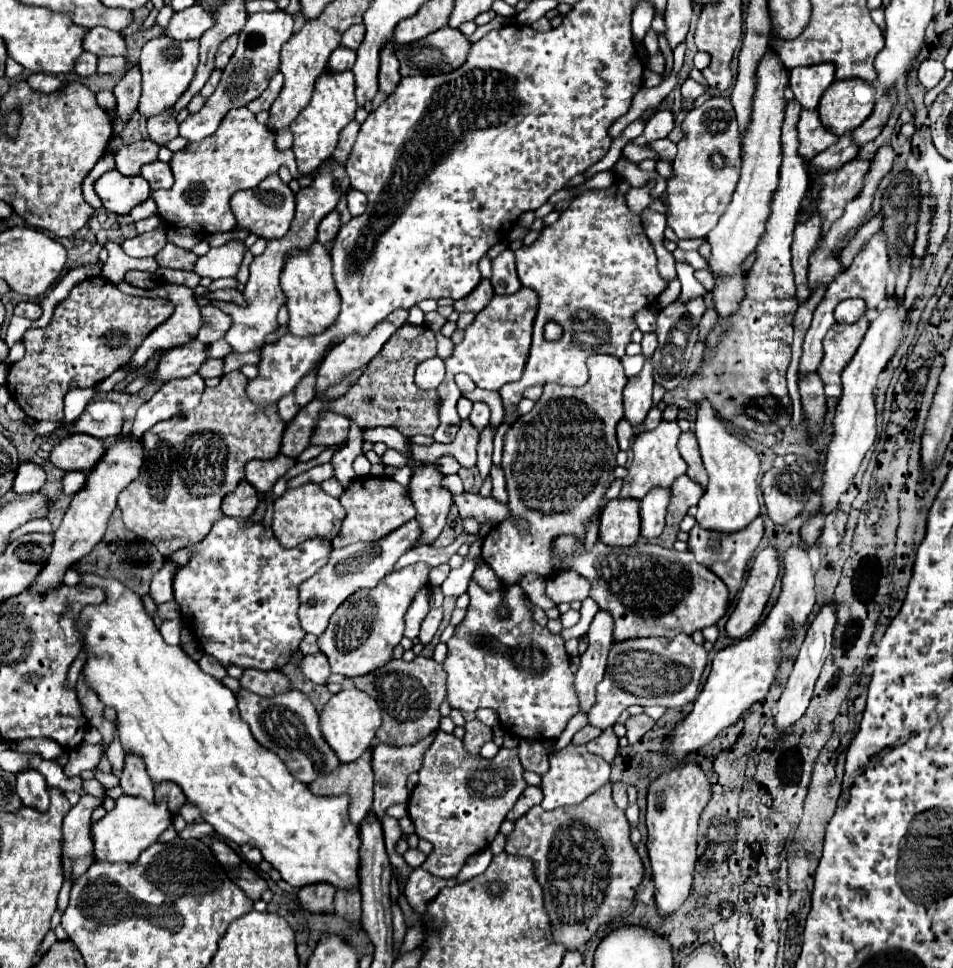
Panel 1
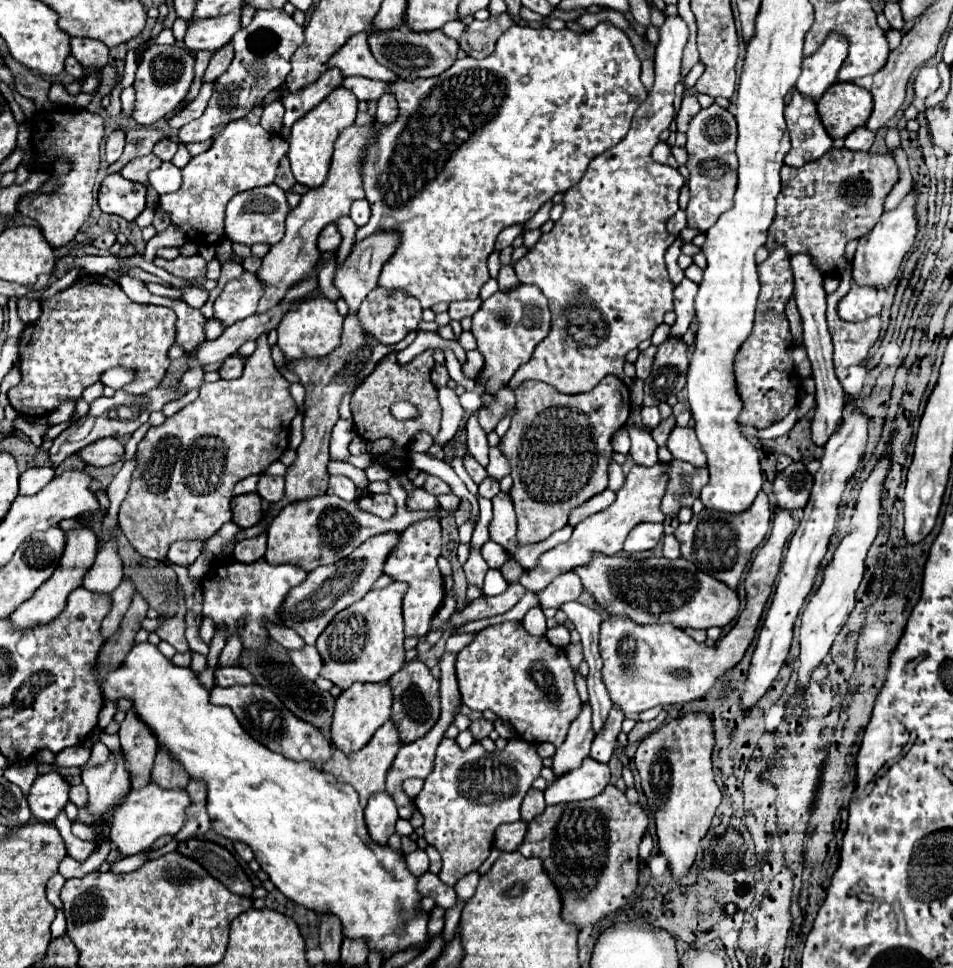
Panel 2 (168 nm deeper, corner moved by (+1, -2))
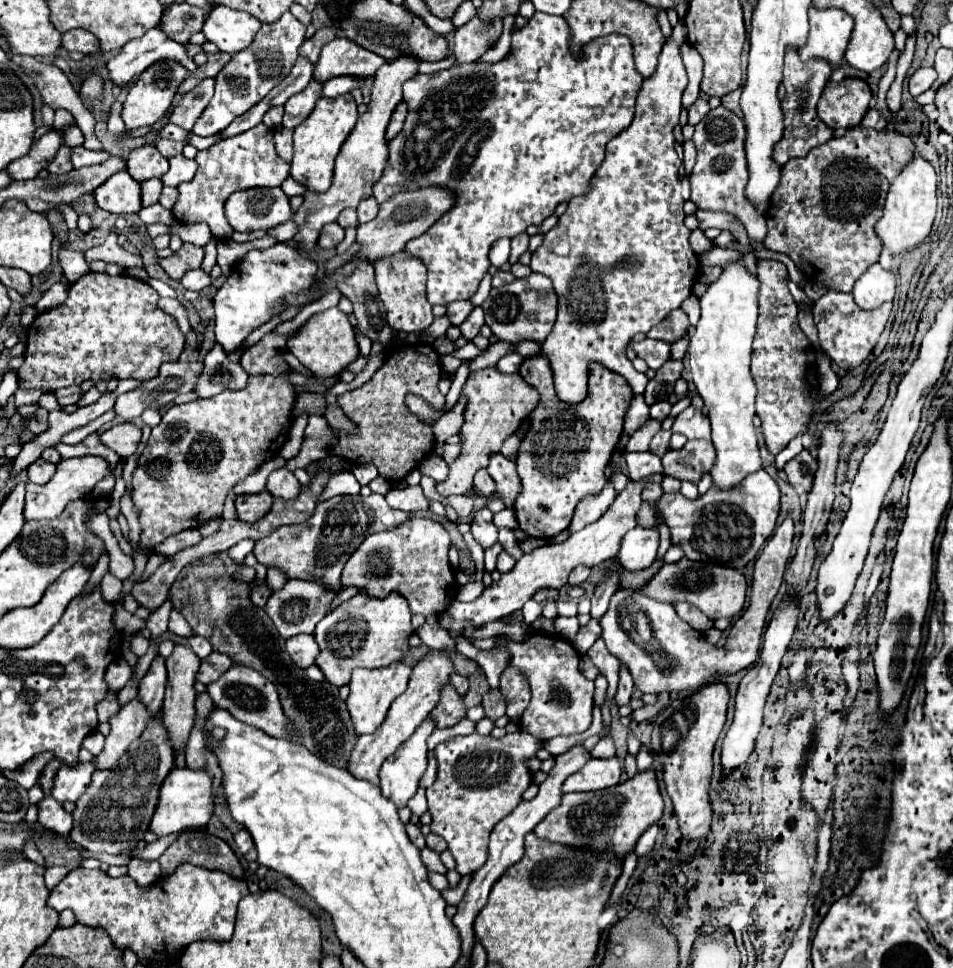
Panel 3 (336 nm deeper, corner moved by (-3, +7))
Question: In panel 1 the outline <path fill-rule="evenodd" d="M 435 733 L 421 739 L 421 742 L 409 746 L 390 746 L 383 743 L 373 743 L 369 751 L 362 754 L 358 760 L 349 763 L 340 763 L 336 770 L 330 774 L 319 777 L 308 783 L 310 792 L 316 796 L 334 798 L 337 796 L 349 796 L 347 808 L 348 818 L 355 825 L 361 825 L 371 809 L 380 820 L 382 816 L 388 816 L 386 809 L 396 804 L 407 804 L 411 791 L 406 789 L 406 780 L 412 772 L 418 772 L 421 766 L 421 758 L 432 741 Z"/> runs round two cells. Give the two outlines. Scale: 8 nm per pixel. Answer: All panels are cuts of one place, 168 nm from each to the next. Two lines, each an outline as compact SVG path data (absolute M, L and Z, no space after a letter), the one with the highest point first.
M435 733L421 739L421 742L409 746L396 747L375 742L369 748L369 751L371 751L372 773L374 773L372 810L376 815L376 819L380 820L382 816L388 816L386 809L389 806L396 804L406 805L408 803L411 791L406 789L407 777L412 772L418 772L423 753L431 746L434 738Z
M371 751L362 754L358 760L340 763L330 774L308 783L310 792L316 796L334 798L349 796L348 818L355 825L361 825L372 809L373 780Z

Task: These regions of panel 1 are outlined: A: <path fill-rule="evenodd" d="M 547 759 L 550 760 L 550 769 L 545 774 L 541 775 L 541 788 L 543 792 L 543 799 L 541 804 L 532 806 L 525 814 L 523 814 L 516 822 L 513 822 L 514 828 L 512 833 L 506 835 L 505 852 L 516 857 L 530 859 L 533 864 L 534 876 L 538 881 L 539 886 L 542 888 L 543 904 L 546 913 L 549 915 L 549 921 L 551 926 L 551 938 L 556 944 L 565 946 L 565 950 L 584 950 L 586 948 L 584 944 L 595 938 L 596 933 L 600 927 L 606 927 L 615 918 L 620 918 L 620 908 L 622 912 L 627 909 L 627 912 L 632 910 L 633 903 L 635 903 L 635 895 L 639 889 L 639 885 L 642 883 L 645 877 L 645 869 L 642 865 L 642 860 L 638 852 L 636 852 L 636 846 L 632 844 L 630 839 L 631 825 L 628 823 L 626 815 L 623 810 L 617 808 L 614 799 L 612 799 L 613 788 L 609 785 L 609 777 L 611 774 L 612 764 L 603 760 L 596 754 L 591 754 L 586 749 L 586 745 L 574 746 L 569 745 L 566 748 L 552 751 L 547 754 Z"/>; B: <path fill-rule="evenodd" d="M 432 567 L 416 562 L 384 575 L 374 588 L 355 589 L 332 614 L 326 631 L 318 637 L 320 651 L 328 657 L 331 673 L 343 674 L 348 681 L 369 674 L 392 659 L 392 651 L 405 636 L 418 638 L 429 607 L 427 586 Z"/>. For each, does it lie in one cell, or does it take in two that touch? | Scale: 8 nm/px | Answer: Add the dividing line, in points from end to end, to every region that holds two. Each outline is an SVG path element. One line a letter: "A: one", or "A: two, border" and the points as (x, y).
A: two, border (607, 783), (601, 785), (575, 804), (560, 805), (548, 810), (538, 805)
B: two, border (426, 587), (412, 599), (405, 611), (404, 635)

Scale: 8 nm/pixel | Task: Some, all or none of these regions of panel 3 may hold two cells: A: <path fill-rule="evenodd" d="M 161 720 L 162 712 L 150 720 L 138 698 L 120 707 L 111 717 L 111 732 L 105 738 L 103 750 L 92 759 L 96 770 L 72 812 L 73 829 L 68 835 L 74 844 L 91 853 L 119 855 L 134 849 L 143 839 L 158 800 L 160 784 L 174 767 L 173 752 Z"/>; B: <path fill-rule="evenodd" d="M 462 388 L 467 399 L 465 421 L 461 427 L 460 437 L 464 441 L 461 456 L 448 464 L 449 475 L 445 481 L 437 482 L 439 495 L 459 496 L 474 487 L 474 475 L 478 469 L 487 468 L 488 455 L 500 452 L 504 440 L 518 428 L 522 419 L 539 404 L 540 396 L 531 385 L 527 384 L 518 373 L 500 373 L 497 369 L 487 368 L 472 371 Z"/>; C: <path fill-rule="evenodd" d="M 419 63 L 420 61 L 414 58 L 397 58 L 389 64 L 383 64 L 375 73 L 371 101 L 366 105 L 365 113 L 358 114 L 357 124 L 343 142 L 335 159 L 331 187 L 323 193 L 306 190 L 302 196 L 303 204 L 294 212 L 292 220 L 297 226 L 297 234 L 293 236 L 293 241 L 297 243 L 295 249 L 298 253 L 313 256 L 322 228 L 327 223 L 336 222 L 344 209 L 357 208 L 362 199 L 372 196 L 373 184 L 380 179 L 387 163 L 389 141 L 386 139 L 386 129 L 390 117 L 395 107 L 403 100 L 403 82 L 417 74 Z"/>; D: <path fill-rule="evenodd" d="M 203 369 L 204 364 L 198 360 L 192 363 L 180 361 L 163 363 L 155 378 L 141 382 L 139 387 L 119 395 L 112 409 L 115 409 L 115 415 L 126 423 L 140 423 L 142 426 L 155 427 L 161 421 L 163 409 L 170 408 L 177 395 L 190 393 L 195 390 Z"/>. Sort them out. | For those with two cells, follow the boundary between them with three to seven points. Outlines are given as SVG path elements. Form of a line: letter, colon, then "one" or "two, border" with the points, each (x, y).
A: two, border (150, 720), (139, 736), (111, 768), (96, 770)
B: one
C: one
D: two, border (162, 410), (149, 406), (140, 415), (139, 422)

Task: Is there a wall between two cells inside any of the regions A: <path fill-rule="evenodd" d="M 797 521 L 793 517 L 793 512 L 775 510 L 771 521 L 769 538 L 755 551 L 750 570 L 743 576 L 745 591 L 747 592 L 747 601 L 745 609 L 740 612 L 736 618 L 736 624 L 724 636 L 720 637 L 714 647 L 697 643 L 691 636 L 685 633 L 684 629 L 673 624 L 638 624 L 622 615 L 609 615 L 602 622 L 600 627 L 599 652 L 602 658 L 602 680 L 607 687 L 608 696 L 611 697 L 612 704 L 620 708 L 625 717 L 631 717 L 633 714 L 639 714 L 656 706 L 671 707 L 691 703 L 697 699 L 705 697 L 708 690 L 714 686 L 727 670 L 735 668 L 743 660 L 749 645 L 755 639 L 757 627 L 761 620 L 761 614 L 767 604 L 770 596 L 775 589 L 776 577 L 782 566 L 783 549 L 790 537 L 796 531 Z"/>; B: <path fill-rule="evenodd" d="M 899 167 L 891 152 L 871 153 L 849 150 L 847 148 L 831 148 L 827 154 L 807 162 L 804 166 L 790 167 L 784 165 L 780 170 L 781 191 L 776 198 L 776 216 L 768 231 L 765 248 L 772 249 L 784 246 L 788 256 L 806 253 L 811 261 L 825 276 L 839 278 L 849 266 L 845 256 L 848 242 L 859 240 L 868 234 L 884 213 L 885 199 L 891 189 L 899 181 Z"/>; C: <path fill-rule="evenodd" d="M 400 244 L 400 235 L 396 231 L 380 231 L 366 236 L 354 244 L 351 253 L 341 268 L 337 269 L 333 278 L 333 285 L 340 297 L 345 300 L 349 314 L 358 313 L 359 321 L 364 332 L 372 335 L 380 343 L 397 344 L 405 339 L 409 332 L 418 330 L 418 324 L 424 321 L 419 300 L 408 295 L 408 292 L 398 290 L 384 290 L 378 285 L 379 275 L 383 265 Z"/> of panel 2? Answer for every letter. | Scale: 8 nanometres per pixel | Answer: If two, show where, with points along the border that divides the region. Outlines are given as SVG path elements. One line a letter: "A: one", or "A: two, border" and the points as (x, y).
A: one
B: one
C: two, border (378, 285), (362, 300), (357, 310), (358, 312)

